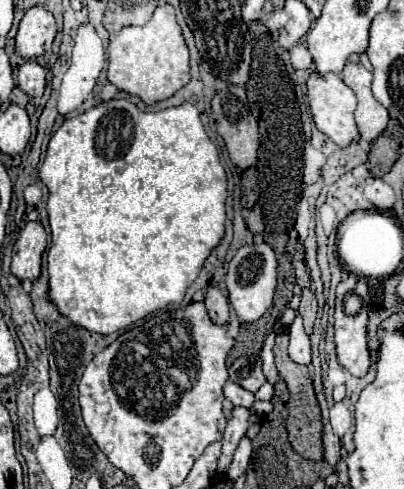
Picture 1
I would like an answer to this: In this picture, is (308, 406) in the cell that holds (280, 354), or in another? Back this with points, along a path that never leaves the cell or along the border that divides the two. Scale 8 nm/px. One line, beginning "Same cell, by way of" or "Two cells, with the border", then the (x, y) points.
Same cell, by way of (305, 400)

